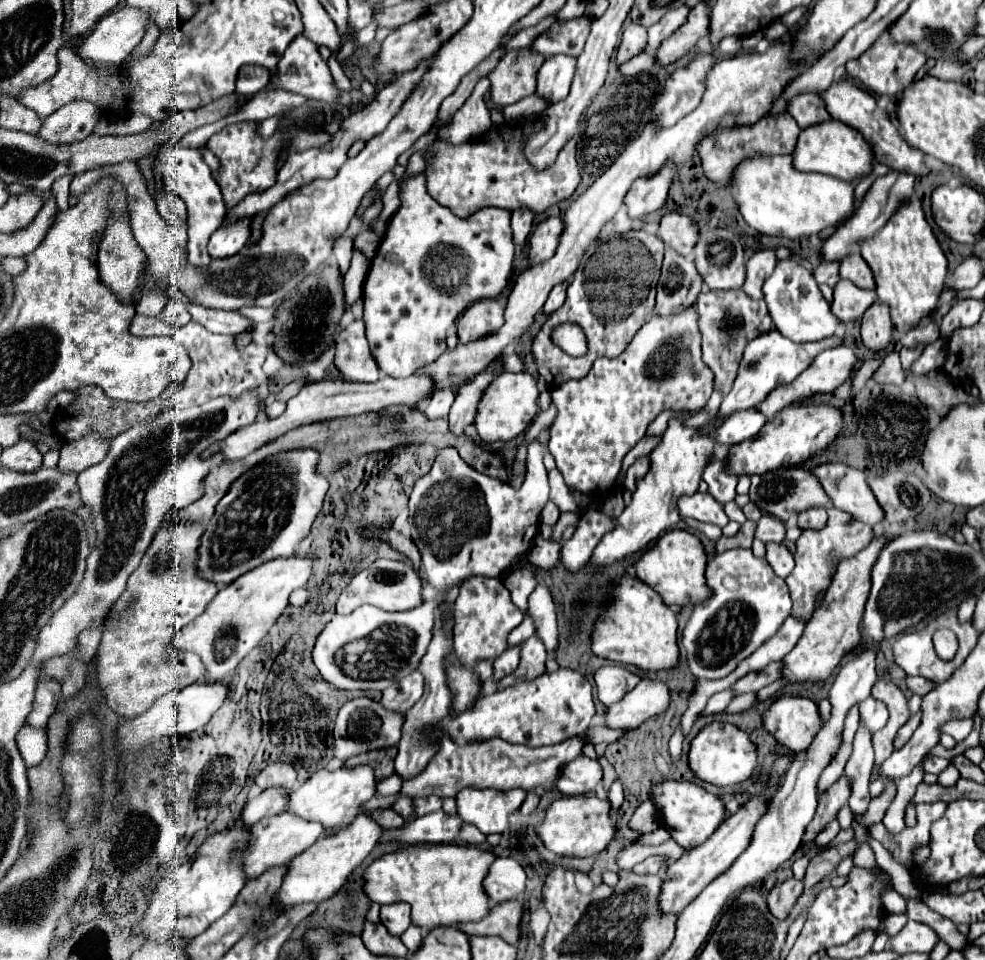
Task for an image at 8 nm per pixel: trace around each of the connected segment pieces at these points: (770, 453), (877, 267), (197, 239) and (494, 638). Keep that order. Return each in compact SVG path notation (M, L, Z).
M808 405L800 409L782 409L760 429L758 437L734 445L728 453L730 469L738 475L758 475L782 465L800 465L816 451L830 445L842 429L842 411L834 405Z
M910 197L910 201L898 209L894 221L886 223L882 233L874 235L870 241L862 241L860 253L874 273L878 299L890 307L892 323L900 333L916 329L922 319L934 313L948 275L948 259L932 227L924 219L918 197Z
M174 145L174 149L170 149L164 155L164 173L162 173L166 189L178 193L188 207L188 251L190 251L190 263L194 267L210 265L212 259L206 251L206 245L210 235L218 229L218 221L222 221L222 213L226 213L224 197L220 193L220 187L212 179L210 167L202 159L202 149L204 147L192 149L192 147Z
M470 577L460 585L460 595L454 603L454 651L456 659L468 669L478 661L494 661L506 651L508 633L518 627L524 613L512 603L510 591L502 581L490 581L490 577Z

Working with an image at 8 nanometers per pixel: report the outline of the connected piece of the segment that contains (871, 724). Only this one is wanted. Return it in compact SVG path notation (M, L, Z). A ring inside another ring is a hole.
M868 697L868 699L862 701L862 705L860 705L860 719L864 719L864 723L868 725L868 729L870 729L872 733L876 733L876 731L880 731L880 729L886 725L886 721L888 721L888 707L886 707L882 701L878 701L878 699L874 699L874 697Z

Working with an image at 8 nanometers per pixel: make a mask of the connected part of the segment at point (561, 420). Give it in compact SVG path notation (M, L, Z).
M686 309L674 317L654 315L630 341L626 353L616 359L600 357L590 373L578 381L566 381L552 391L558 415L550 427L548 449L556 459L556 467L564 475L566 485L582 495L602 495L616 487L624 455L646 435L648 425L666 409L698 411L712 395L714 375L700 359L700 333L694 309Z

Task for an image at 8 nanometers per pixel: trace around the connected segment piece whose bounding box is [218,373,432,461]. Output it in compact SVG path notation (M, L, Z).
M338 373L328 374L321 381L304 385L300 393L286 403L284 415L280 415L278 419L254 421L252 425L246 425L230 433L228 439L218 443L218 453L222 449L224 461L236 461L236 459L246 457L250 451L254 451L254 447L258 449L258 445L264 445L266 441L272 441L290 429L316 423L316 421L326 421L326 419L336 419L336 417L354 417L354 415L362 415L370 411L380 411L390 405L414 405L418 401L428 399L430 393L432 393L432 385L426 381L426 377L416 377L416 375L406 377L406 379L381 377L376 383L348 383L348 381L342 381Z

